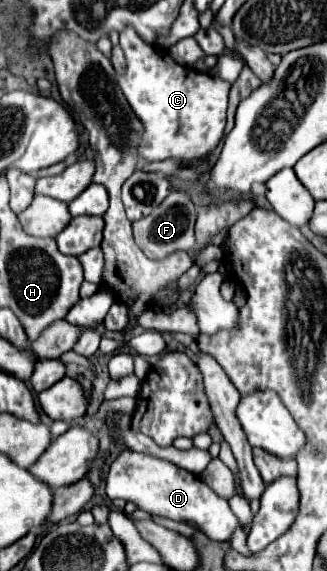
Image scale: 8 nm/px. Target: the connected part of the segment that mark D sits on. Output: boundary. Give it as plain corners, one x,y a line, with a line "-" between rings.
125,449
109,469
107,475
107,495
109,499
125,499
137,505
137,509
151,515
167,517
173,521
195,523
213,541
229,541
233,531
241,527
241,521
231,511
229,503
219,497
199,475
193,475
165,459
157,459
149,453

